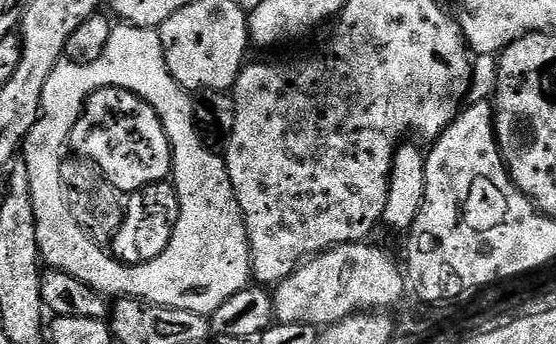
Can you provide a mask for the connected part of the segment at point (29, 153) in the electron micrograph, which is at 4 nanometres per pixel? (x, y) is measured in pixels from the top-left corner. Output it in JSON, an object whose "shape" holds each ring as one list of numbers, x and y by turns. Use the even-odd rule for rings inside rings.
{"shape":[[129,25,115,26,108,37,108,45,96,63,78,64,63,61,56,64,44,85,38,124,31,129,26,142,22,144,20,159,28,169,36,217,38,254,47,268,63,271,84,281,93,291,99,291,104,297,114,295,113,297,127,299,144,299,147,303,172,309,188,309,192,313,200,313,207,317,216,309,220,309,220,305,224,305,228,297,251,286,252,268,246,226,226,172,225,158,211,151,198,134,195,100,191,92,184,90,168,73,157,30],[101,87,119,87,142,98,162,119,173,151,172,184,179,199,178,223,171,233,167,248,154,260,144,264,130,266,119,263,111,251,111,239,117,233,123,219,124,199,120,192,97,170,73,171,68,164,62,164,62,147,64,151,70,130,82,116,83,104]]}

